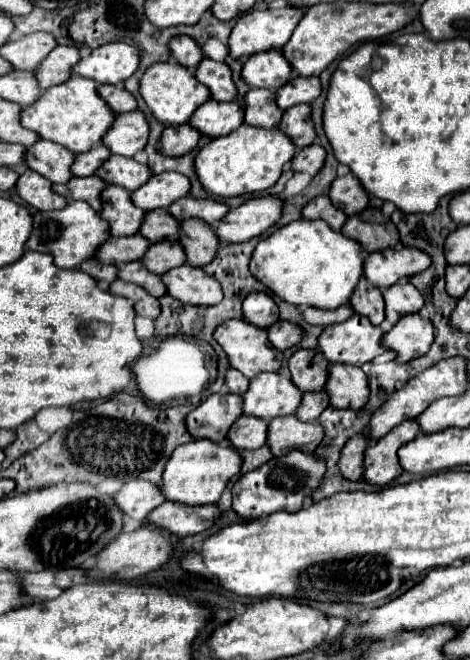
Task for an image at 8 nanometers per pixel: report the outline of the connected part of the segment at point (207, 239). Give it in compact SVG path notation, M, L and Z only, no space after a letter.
M186 219L180 223L180 245L186 253L186 263L194 267L208 265L218 251L218 237L214 229L200 219Z

